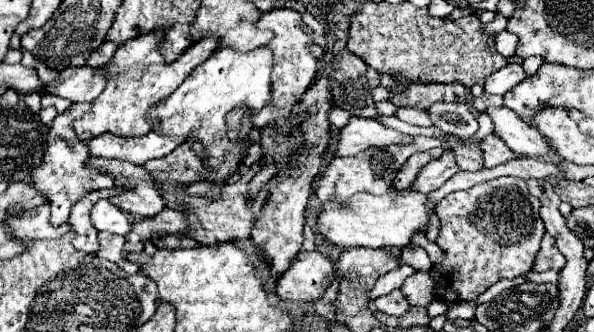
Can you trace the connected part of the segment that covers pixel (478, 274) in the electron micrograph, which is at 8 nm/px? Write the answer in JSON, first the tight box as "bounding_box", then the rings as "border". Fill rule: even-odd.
{"bounding_box":[431,176,545,302],"border":[[[501,176],[483,184],[477,184],[463,192],[453,192],[435,206],[435,214],[441,220],[441,230],[437,244],[445,250],[445,258],[439,266],[433,266],[431,276],[435,280],[435,294],[443,296],[445,302],[477,300],[489,286],[503,278],[515,278],[527,274],[533,268],[535,256],[539,252],[539,242],[545,234],[543,220],[539,218],[539,202],[527,194],[527,184],[523,178]]]}

